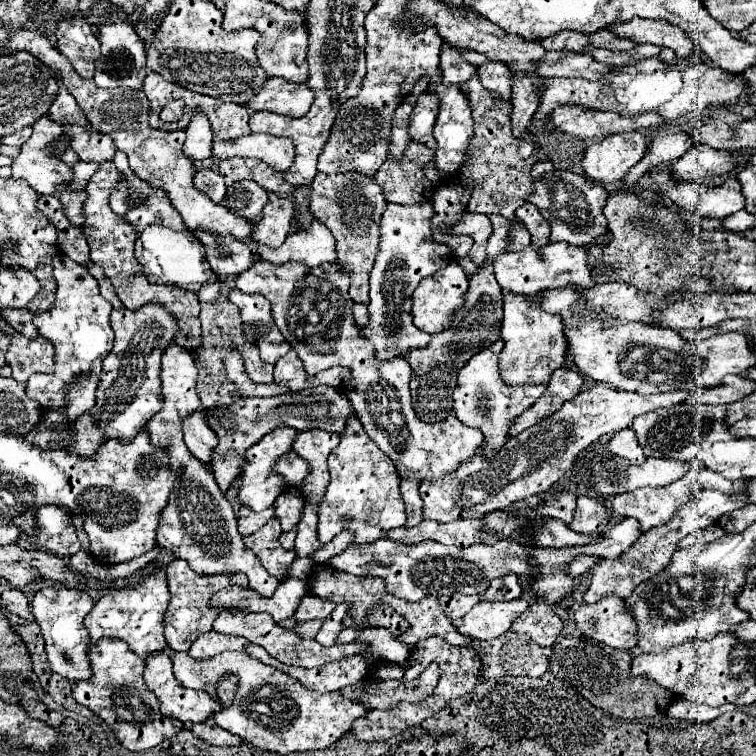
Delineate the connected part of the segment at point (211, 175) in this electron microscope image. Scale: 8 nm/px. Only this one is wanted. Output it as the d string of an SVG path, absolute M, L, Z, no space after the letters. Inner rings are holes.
M207 167L197 169L195 173L195 181L193 181L195 189L199 189L201 193L209 195L209 199L213 203L221 203L225 197L225 181L223 177L219 177L217 171L211 171Z

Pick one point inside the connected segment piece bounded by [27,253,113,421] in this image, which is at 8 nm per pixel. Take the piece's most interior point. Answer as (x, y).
(78, 323)

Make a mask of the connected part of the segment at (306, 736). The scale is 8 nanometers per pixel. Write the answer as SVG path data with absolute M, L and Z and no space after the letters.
M225 651L205 661L195 661L187 653L175 653L173 669L175 679L183 687L207 691L211 697L217 697L215 683L219 683L219 677L223 677L223 673L235 673L239 677L239 689L235 691L233 703L213 715L215 723L241 737L247 745L279 755L329 747L351 729L351 723L357 717L367 713L363 705L345 699L339 691L323 695L309 691L299 685L295 677L281 673L275 667L249 657L247 653Z

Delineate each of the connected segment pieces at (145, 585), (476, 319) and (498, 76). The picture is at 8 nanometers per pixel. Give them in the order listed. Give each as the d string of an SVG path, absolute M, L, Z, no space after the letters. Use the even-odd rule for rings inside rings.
M163 569L155 571L135 587L125 587L117 591L113 589L107 595L103 595L97 601L97 605L91 609L91 613L85 617L89 639L91 643L97 643L103 637L123 639L133 649L133 653L145 659L147 655L167 647L163 637L163 613L167 609L167 603L169 603L169 589L167 589L167 579Z
M497 213L489 215L489 219L493 223L493 235L489 237L489 243L487 243L485 261L483 261L479 273L475 273L475 277L469 279L465 303L463 303L461 311L455 315L453 325L449 327L449 331L433 335L433 339L429 341L427 347L411 351L407 357L407 361L413 369L413 377L411 377L413 407L421 421L437 423L437 421L447 419L449 413L453 411L451 395L453 395L453 387L457 383L457 371L463 365L463 351L465 351L465 361L469 361L469 357L473 357L475 353L485 349L489 343L495 343L497 339L501 339L501 317L503 317L501 291L503 289L495 281L493 261L495 261L495 257L509 251L511 221L507 221L507 217L497 217Z
M463 51L463 57L477 67L481 85L499 95L505 101L511 101L511 89L513 89L513 73L507 65L503 65L501 61L491 61L489 57L483 57L481 53L475 51Z

